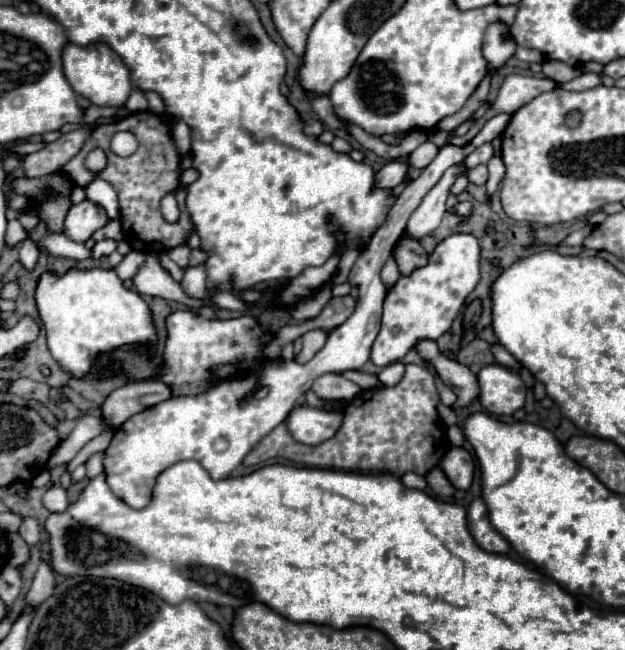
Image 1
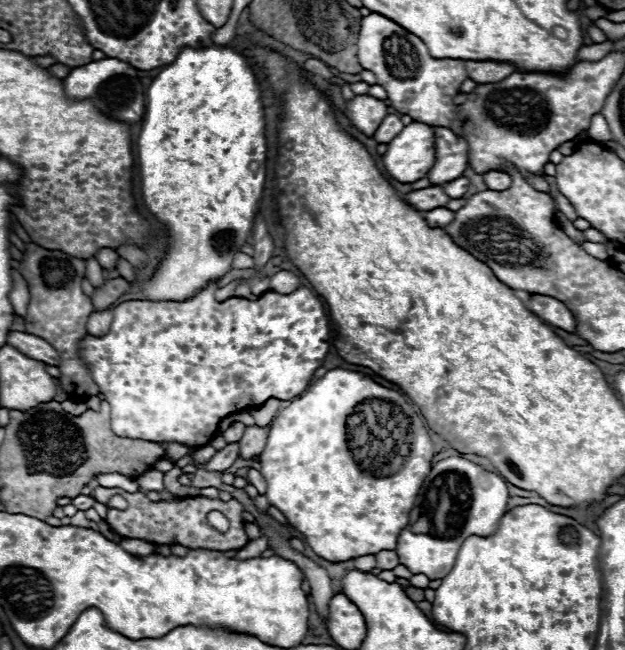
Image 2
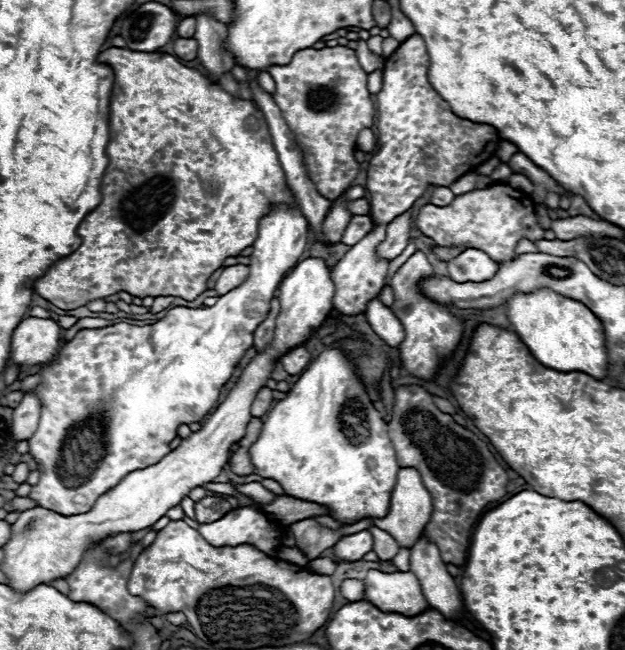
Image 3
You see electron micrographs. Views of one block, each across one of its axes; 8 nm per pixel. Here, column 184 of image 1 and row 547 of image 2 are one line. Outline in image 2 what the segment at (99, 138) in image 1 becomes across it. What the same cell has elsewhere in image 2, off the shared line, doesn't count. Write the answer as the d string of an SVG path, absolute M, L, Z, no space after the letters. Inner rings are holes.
M96 486L92 492L92 498L108 504L108 500L120 494L128 500L128 508L126 510L118 510L118 508L110 508L108 506L108 516L106 522L122 536L126 538L140 538L146 542L154 542L154 544L182 544L186 548L210 548L210 550L240 550L248 544L248 536L244 532L244 506L238 500L220 500L220 498L204 498L204 496L196 496L196 498L178 498L178 500L160 500L160 502L150 502L148 496L144 492L124 492L122 488L104 488L104 486ZM212 510L222 512L228 522L230 528L228 532L218 532L216 528L212 528L208 524L208 514Z

